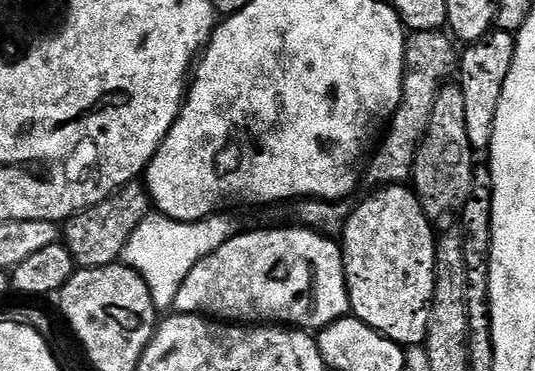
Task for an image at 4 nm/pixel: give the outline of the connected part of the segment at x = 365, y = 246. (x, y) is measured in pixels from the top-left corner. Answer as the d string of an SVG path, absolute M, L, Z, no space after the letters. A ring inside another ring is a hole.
M390 184L375 189L373 196L368 196L357 208L353 207L348 213L348 220L344 224L342 233L342 251L344 253L344 273L346 274L346 286L348 287L348 307L351 315L356 319L366 322L375 332L381 332L386 338L390 338L395 344L401 346L420 346L428 337L428 319L432 309L434 298L434 262L436 261L437 233L432 233L433 221L428 219L427 214L422 210L420 200L411 187L404 184Z

